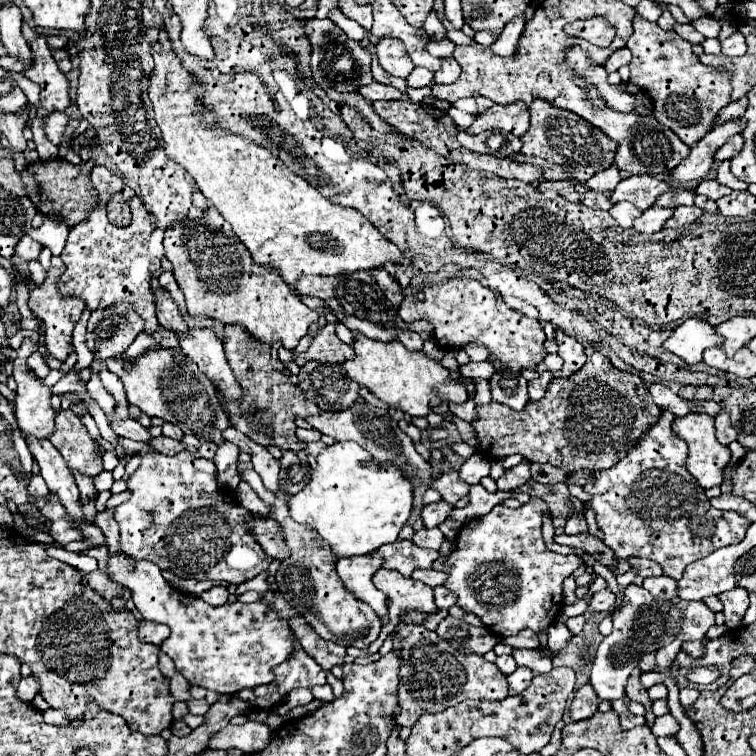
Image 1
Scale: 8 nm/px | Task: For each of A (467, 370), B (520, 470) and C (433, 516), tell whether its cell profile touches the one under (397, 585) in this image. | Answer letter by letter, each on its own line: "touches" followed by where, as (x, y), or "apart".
A: apart
B: apart
C: apart

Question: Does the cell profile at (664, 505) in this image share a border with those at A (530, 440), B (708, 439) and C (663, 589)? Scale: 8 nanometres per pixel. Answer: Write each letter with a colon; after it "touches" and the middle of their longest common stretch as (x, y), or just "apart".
A: touches (632, 448)
B: touches (686, 455)
C: touches (670, 577)

